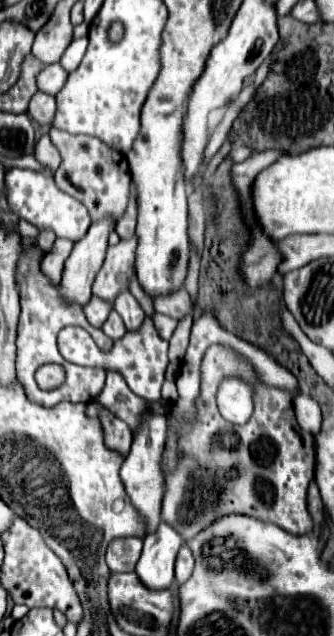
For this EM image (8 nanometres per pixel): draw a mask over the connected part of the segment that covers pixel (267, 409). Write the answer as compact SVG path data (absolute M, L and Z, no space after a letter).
M210 346L202 358L202 386L200 394L196 398L196 418L192 422L178 420L178 462L174 472L166 474L166 492L162 502L162 520L174 528L184 542L192 540L196 534L200 534L204 528L220 520L228 514L246 514L262 522L272 522L280 526L282 530L302 536L312 530L312 516L306 508L306 492L308 484L314 478L314 436L300 430L294 410L292 410L292 394L284 390L266 388L262 384L256 386L254 396L254 414L252 418L238 426L224 420L218 412L218 406L214 404L214 396L218 390L218 384L222 376L246 376L246 380L254 380L254 372L250 372L250 364L242 364L234 352L230 352L224 346Z

